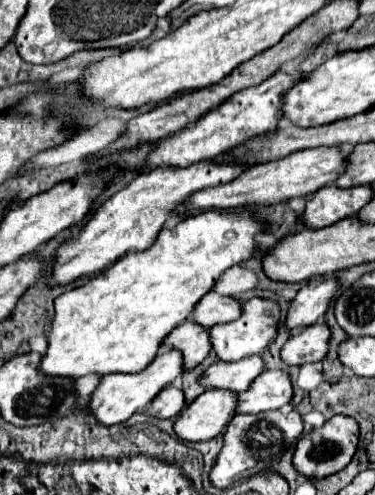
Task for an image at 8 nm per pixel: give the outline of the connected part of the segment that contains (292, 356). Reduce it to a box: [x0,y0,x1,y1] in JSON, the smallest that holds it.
[282,320,330,364]

